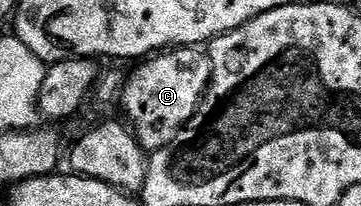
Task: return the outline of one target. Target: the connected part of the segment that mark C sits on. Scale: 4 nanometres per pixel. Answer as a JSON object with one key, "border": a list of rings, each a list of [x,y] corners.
{"border":[[[178,46],[173,50],[163,51],[153,58],[147,59],[130,76],[130,81],[121,89],[122,104],[126,107],[125,119],[132,125],[132,131],[137,136],[139,143],[147,153],[156,152],[159,148],[170,144],[175,140],[178,133],[185,128],[188,121],[194,117],[198,111],[198,106],[210,87],[210,70],[212,60],[205,51],[194,46]]]}

